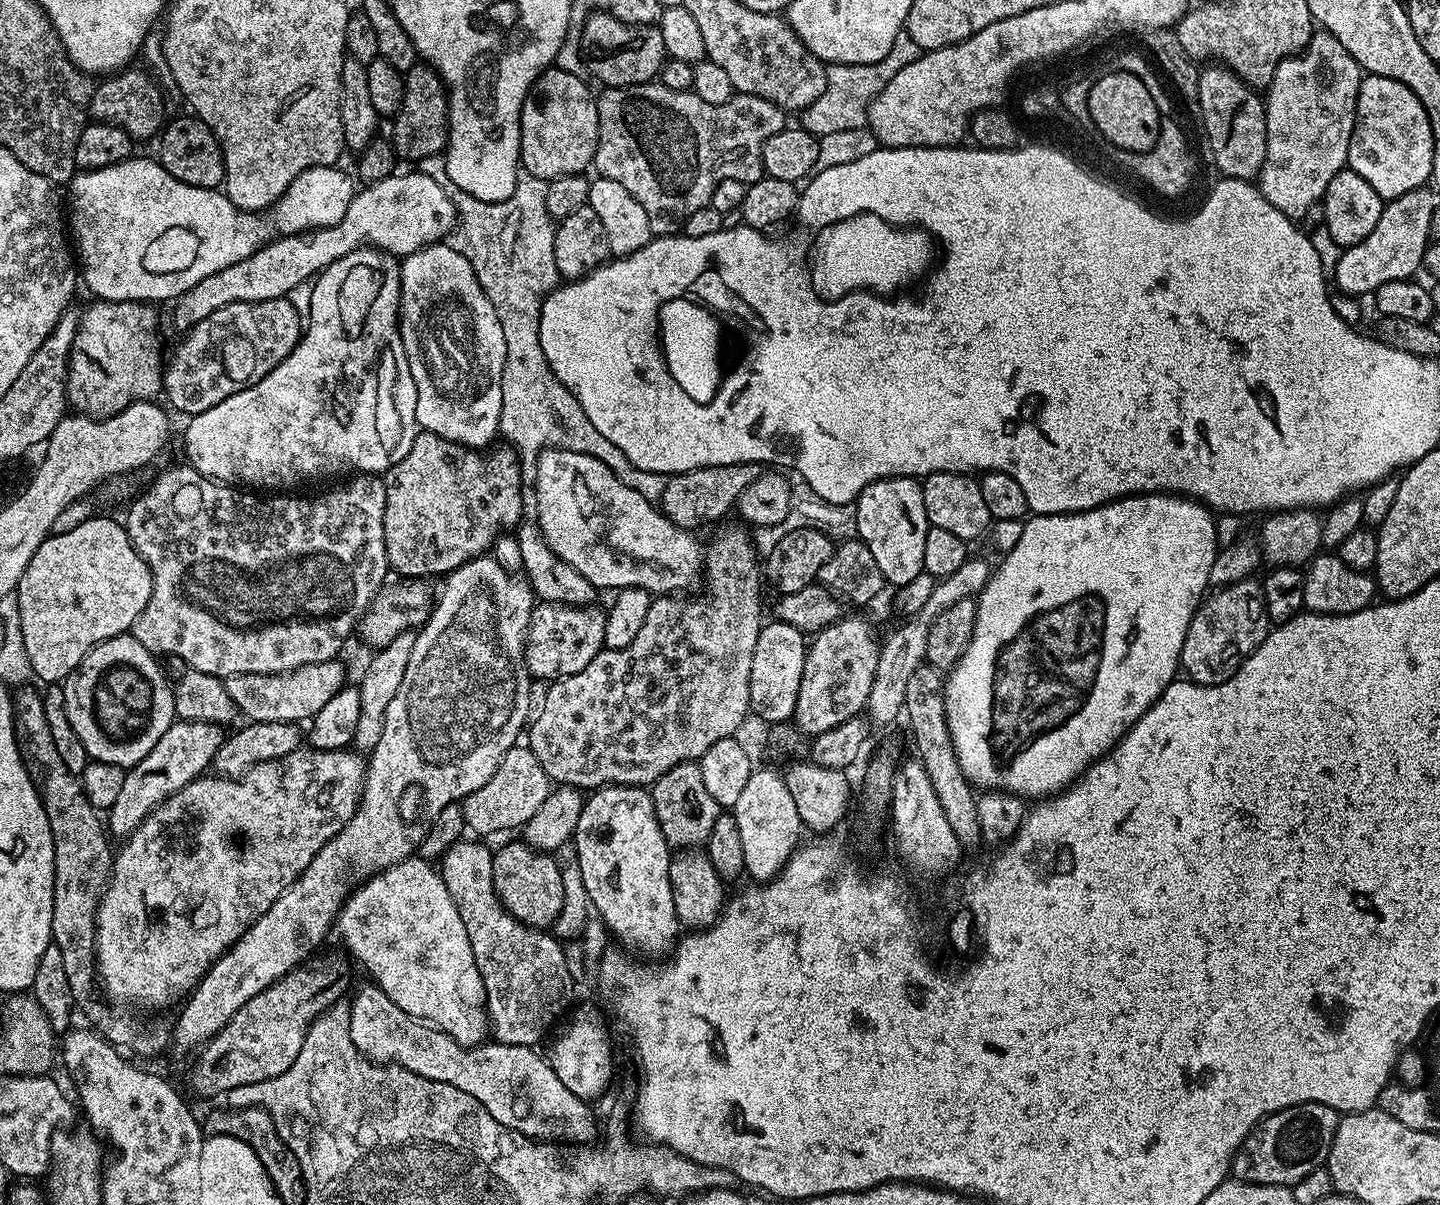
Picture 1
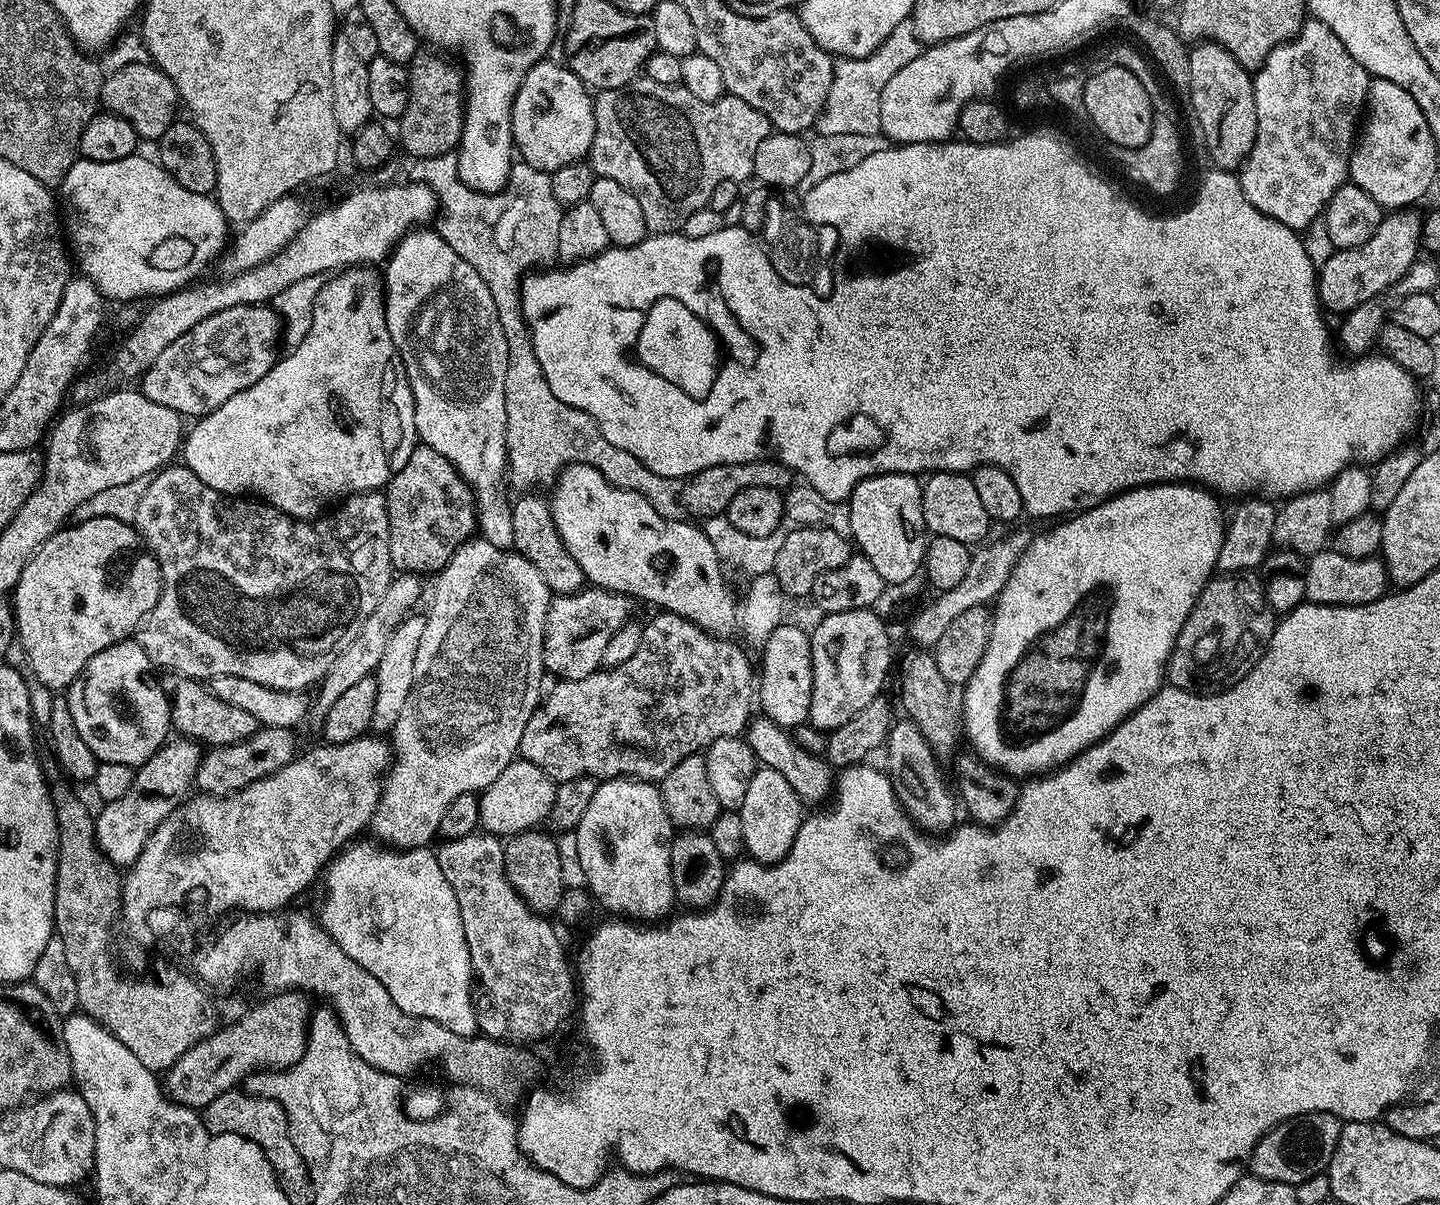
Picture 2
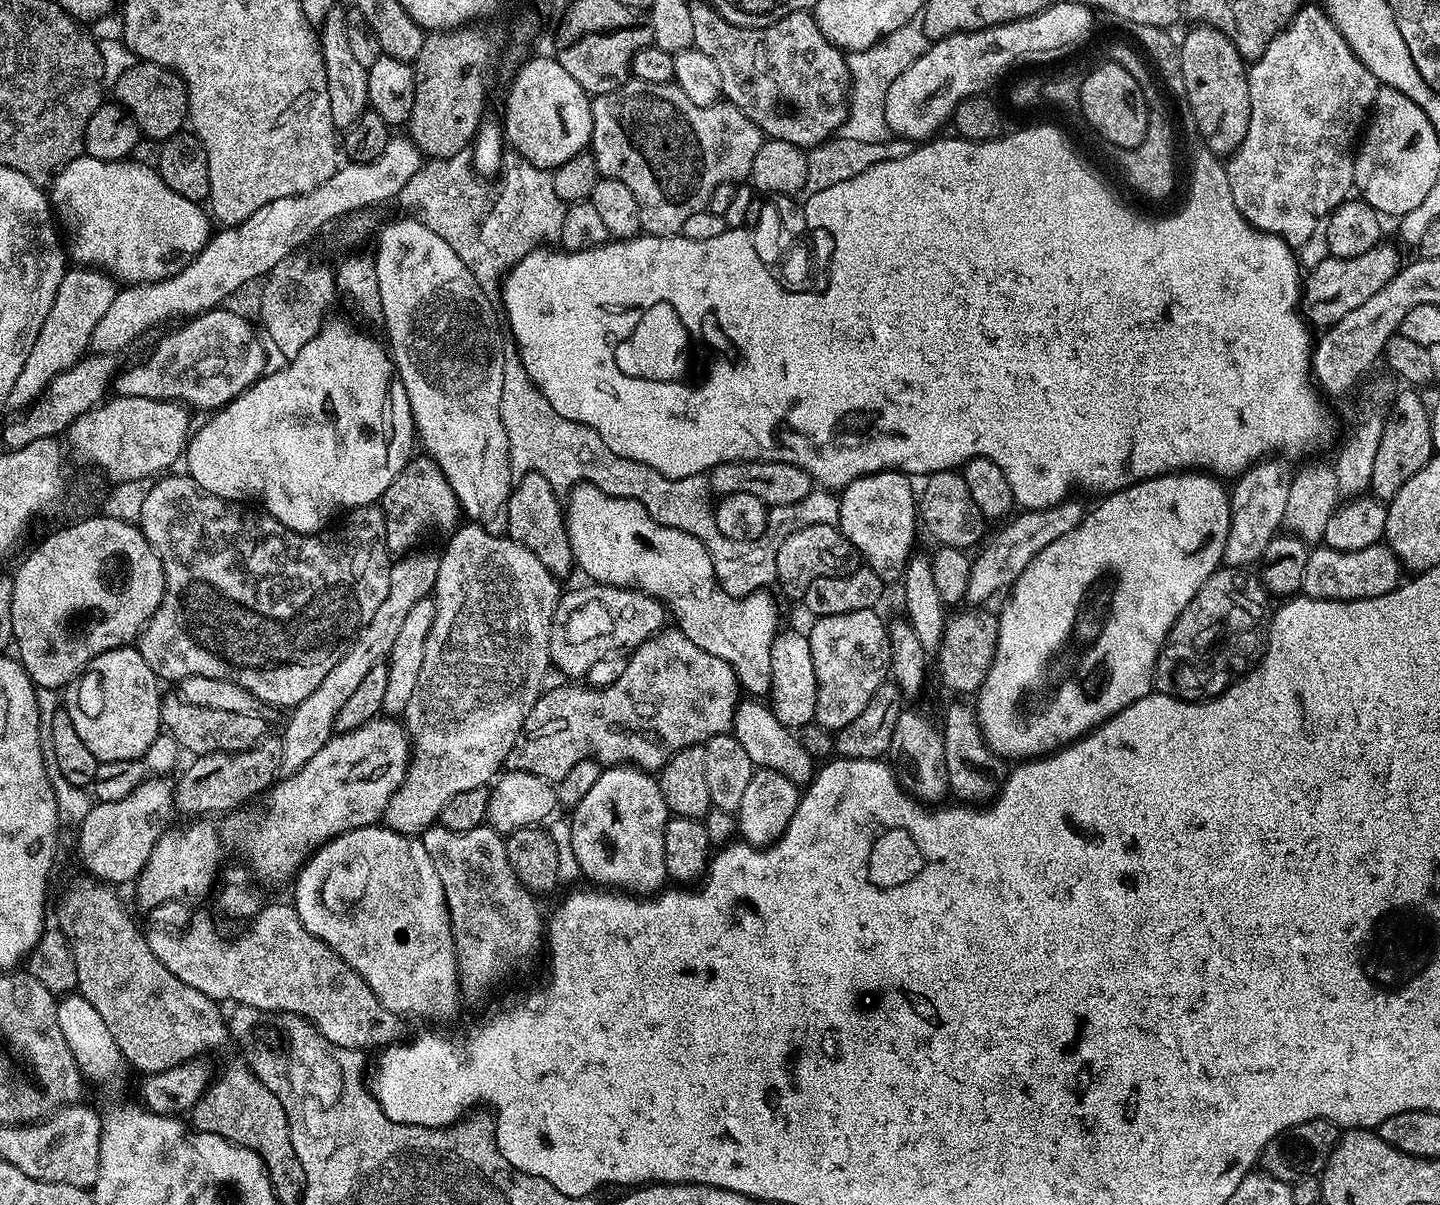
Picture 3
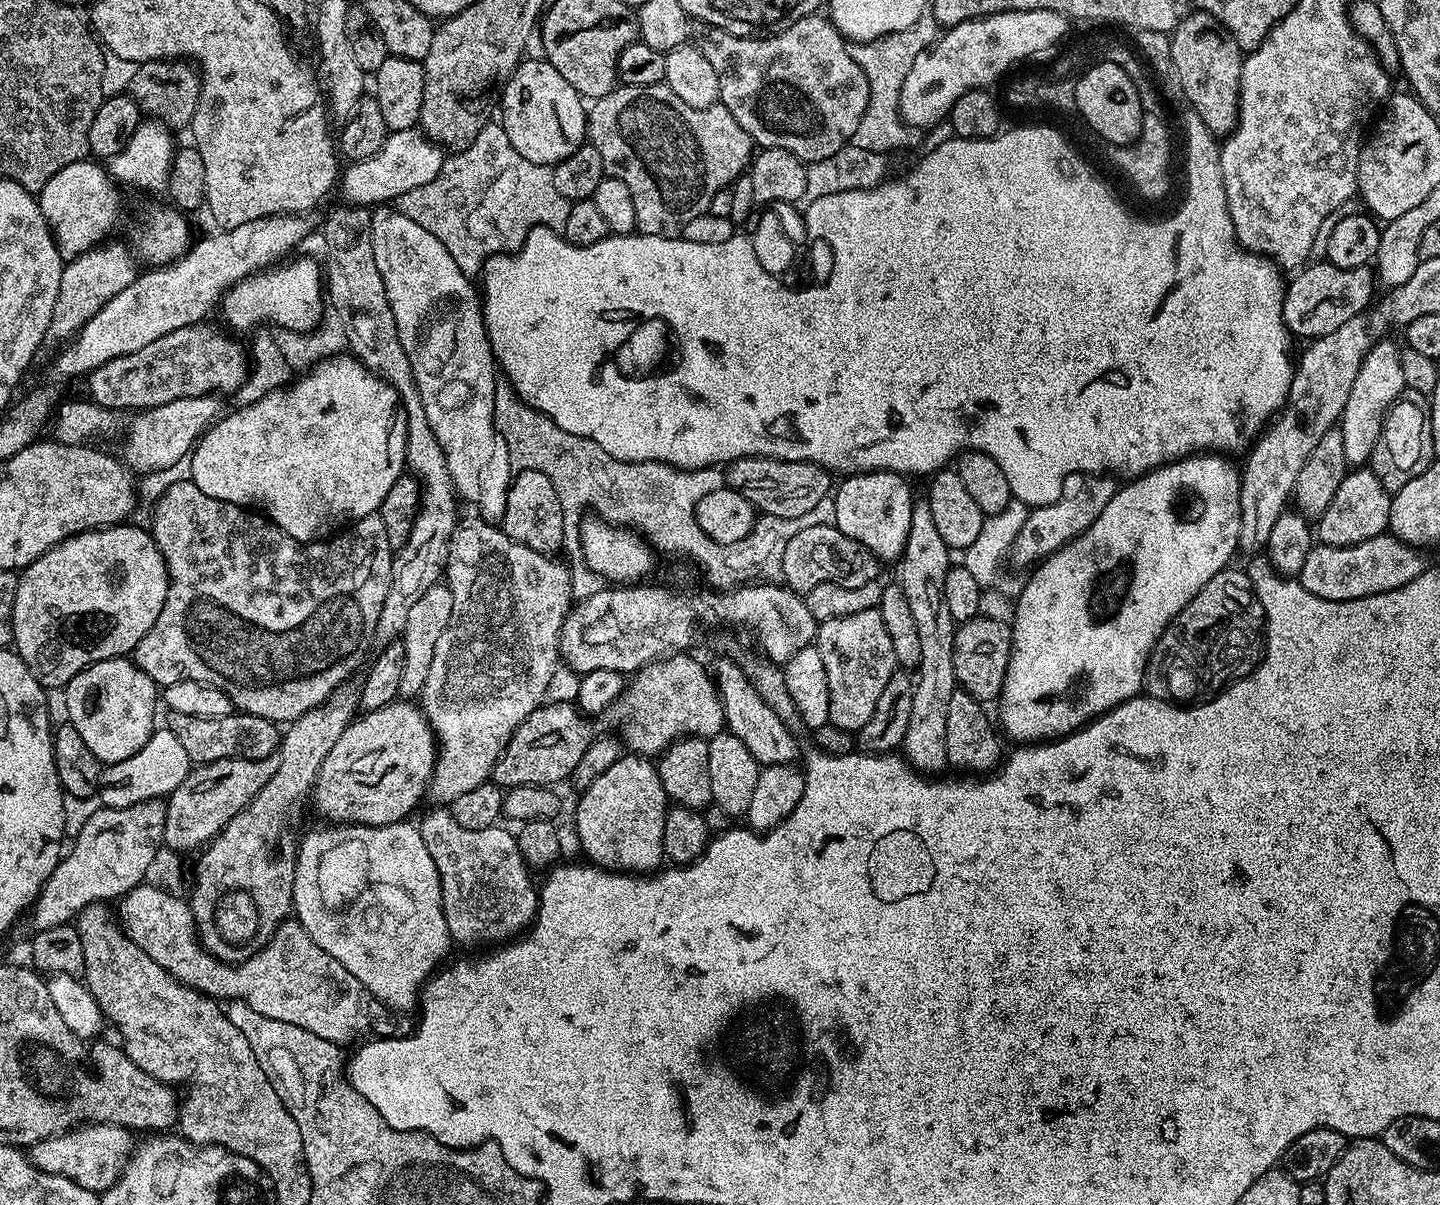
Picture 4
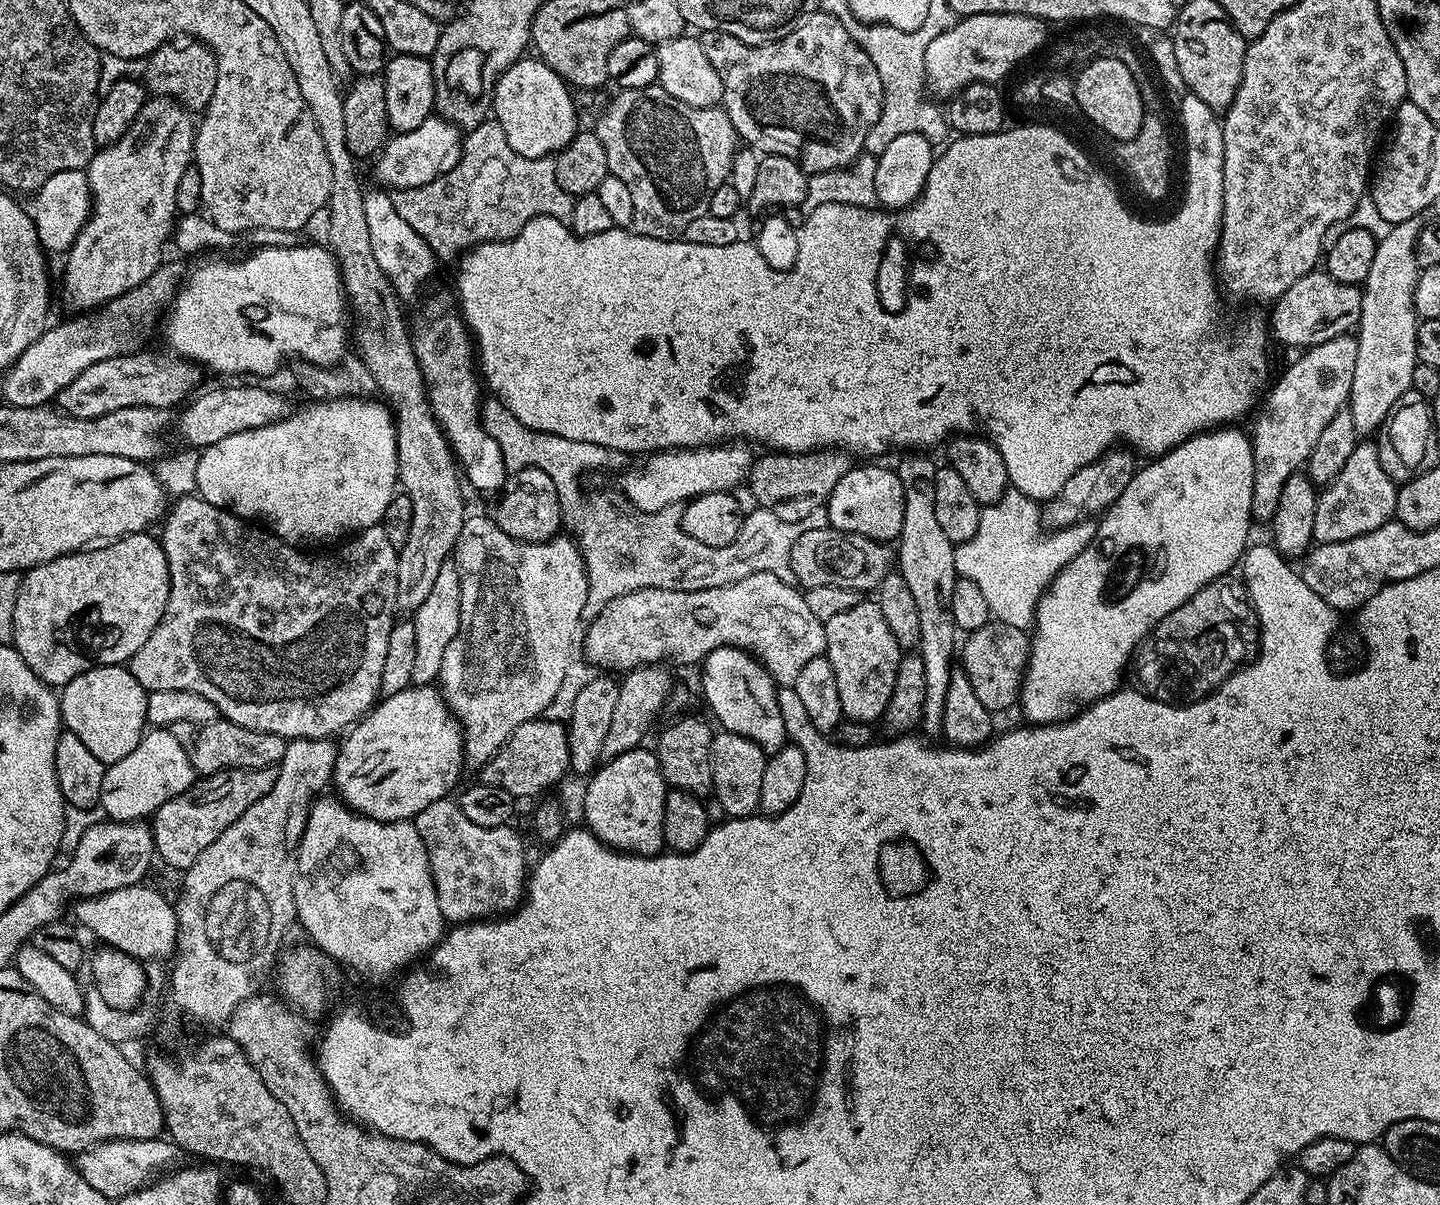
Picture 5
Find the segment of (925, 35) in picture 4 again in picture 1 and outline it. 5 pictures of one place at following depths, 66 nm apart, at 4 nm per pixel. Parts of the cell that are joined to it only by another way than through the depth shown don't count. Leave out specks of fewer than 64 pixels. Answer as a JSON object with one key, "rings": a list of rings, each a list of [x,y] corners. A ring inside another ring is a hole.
{"rings":[[[902,31],[898,34],[898,38],[894,38],[894,46],[890,46],[890,54],[886,54],[886,58],[878,62],[827,65],[826,86],[822,94],[818,94],[816,101],[799,113],[799,127],[805,128],[817,138],[824,134],[837,133],[838,130],[865,127],[868,122],[868,108],[872,105],[874,97],[884,89],[886,82],[890,82],[890,78],[894,78],[894,74],[898,74],[898,70],[902,70],[902,66],[910,66],[910,62],[917,60],[920,55],[922,49],[918,46],[918,42],[914,42],[914,38],[910,38],[907,31]]]}

